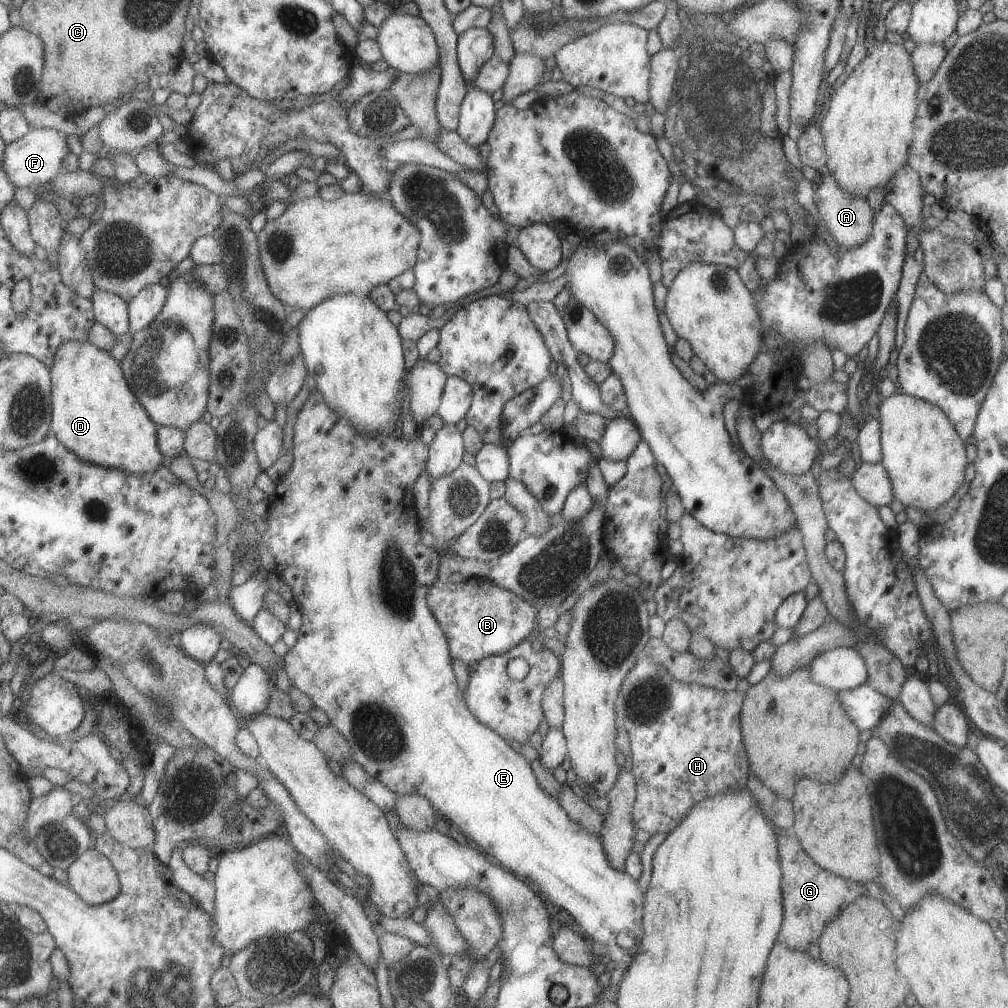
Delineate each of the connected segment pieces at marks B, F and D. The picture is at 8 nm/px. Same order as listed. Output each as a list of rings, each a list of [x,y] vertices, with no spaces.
[[[482,577],[463,578],[457,583],[436,580],[427,591],[426,603],[445,635],[450,657],[468,666],[483,657],[507,652],[525,639],[536,624],[536,610],[528,600]]]
[[[56,128],[33,129],[23,138],[8,144],[4,156],[4,165],[14,185],[17,188],[38,190],[40,186],[47,184],[47,182],[51,183],[55,177],[65,172],[63,160],[71,152],[67,137],[68,135]]]
[[[72,340],[58,350],[52,369],[52,434],[83,460],[143,475],[167,464],[159,448],[158,424],[131,388],[120,360],[91,341]]]

